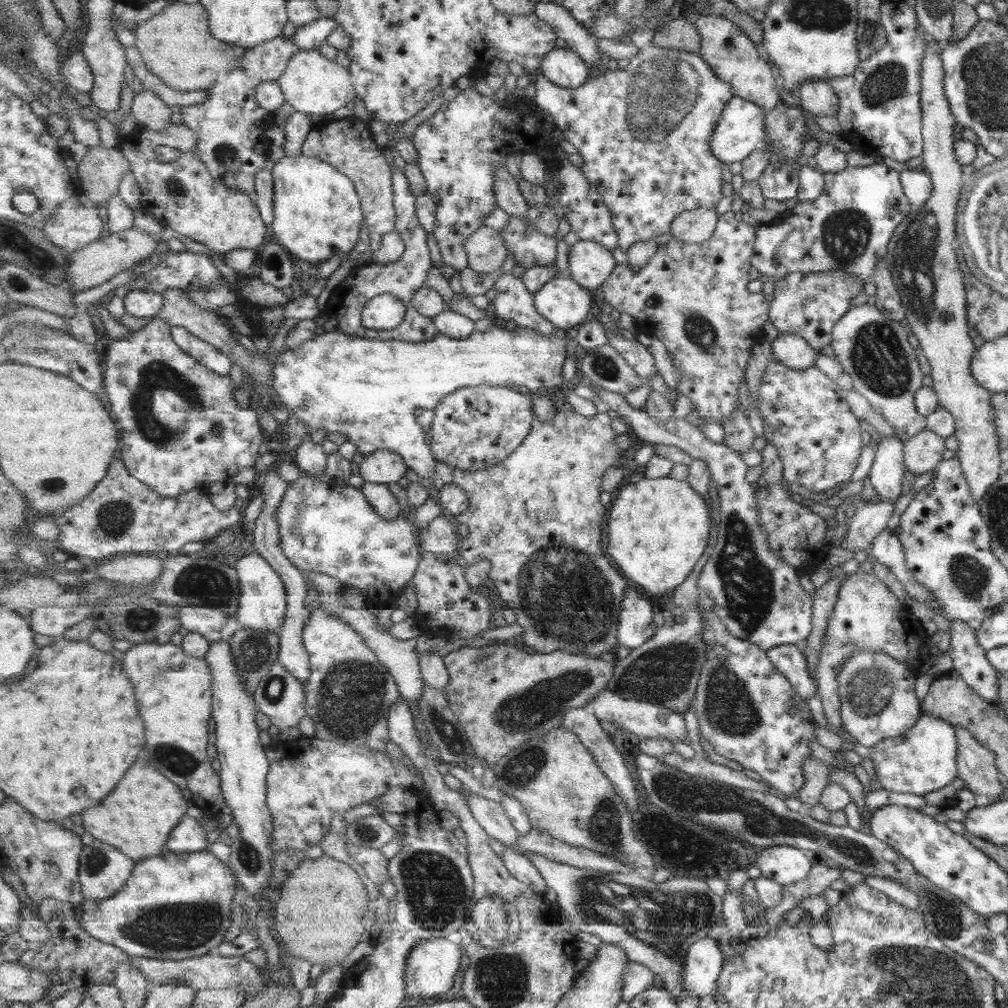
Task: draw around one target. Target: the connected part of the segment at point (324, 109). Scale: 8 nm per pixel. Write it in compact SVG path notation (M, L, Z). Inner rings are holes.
M318 48L305 49L293 54L287 70L278 79L287 102L297 111L320 116L337 112L353 103L358 92L355 90L355 79L348 67L329 59L319 52Z

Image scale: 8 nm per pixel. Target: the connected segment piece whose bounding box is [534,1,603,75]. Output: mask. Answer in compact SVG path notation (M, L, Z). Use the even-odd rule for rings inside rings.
M539 1L535 5L535 12L539 18L549 23L555 30L555 34L567 42L567 46L573 49L591 67L593 75L598 74L599 66L599 39L591 34L586 24L579 22L563 5L554 2Z

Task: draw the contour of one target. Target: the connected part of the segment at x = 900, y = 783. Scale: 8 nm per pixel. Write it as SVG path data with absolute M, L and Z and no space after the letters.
M923 715L899 737L883 738L868 756L880 787L893 792L923 796L939 790L956 778L957 746L954 728L939 717Z

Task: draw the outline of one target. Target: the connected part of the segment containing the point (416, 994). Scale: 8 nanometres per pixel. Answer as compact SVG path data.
M431 938L422 940L410 952L407 959L406 990L410 1001L435 999L453 990L455 976L461 968L461 944L450 938Z

